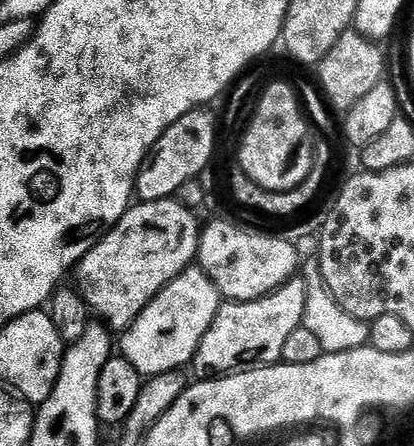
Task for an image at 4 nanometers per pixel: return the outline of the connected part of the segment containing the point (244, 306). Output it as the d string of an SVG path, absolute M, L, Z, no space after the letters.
M293 279L285 285L281 285L265 297L259 297L257 301L228 301L221 304L214 323L210 323L210 331L202 335L202 343L196 352L194 370L196 377L201 381L210 381L213 377L227 377L230 373L245 373L255 369L265 369L277 364L282 355L282 346L286 344L286 338L304 324L304 312L306 311L306 286L303 280Z

